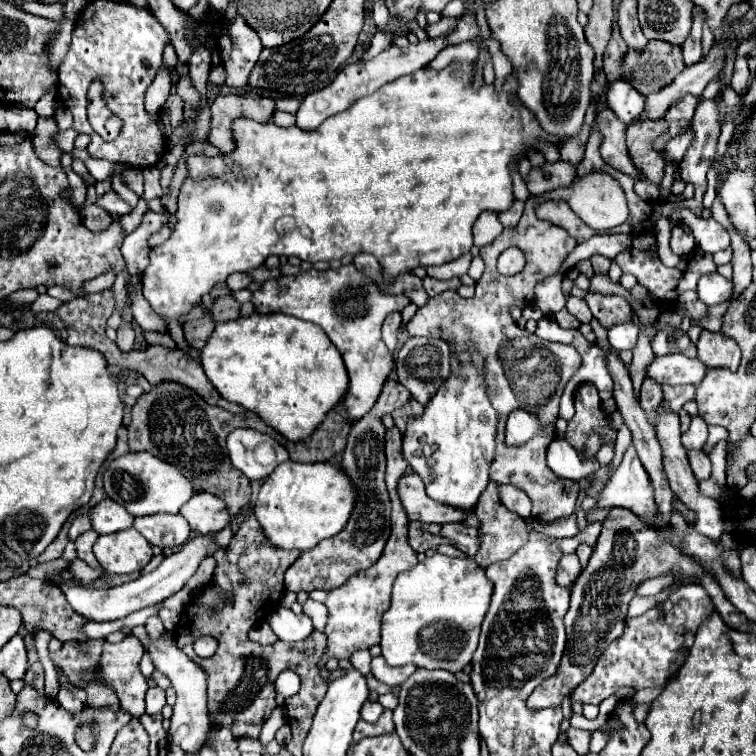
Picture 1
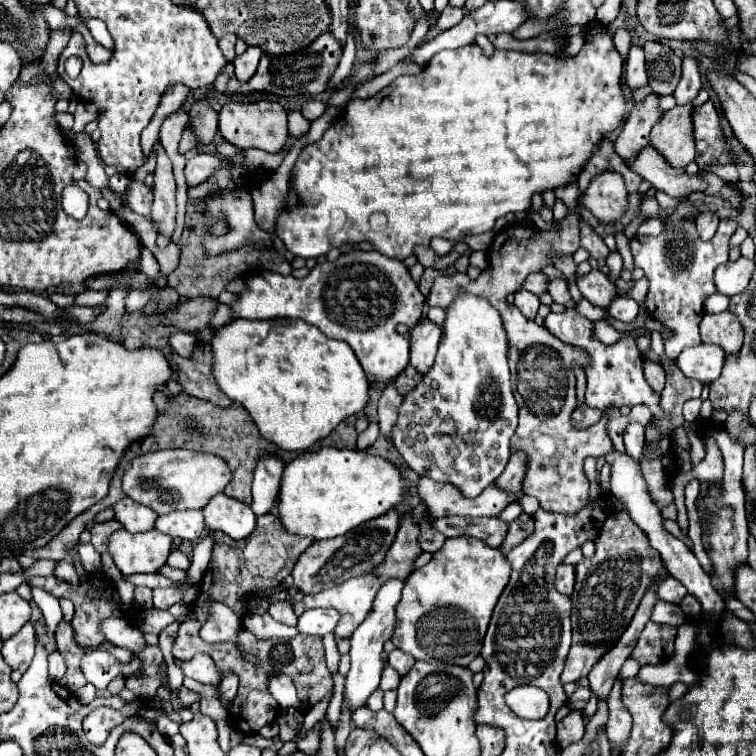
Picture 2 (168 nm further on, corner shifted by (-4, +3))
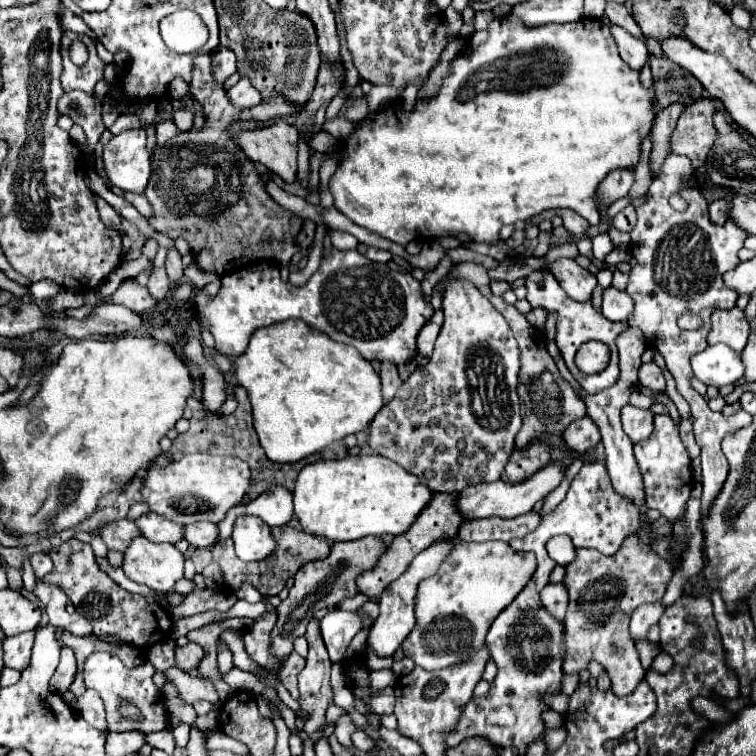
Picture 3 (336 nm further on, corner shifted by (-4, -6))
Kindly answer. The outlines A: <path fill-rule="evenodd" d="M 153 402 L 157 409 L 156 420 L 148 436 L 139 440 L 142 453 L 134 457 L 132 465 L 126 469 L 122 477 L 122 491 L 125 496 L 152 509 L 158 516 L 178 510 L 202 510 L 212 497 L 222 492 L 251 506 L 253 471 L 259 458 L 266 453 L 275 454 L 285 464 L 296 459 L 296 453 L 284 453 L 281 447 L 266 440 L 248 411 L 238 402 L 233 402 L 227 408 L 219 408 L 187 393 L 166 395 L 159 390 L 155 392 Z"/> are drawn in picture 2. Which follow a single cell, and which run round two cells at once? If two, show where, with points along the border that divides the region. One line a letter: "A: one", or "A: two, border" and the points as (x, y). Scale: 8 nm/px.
A: two, border (141, 454), (165, 448), (215, 453), (230, 469), (230, 479), (223, 492)

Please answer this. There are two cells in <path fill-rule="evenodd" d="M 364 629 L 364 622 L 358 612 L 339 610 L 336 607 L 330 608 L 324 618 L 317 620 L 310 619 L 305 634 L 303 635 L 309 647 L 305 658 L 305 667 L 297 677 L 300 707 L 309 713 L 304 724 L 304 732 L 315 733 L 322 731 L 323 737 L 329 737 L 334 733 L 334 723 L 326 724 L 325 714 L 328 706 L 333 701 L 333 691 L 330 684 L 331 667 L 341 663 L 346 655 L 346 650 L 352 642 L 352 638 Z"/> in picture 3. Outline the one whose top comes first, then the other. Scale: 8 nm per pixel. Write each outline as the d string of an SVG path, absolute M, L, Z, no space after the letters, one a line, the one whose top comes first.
M334 607L330 608L319 623L331 664L341 663L352 638L364 629L362 617L357 611L349 612Z
M316 618L310 619L303 636L307 640L309 652L305 658L304 670L297 677L297 686L299 691L299 705L309 713L309 718L307 718L304 724L304 732L315 733L322 731L323 737L329 737L334 733L334 723L326 724L325 714L328 706L333 701L333 691L330 684L331 667L333 665L324 644L324 639L321 637L320 623Z

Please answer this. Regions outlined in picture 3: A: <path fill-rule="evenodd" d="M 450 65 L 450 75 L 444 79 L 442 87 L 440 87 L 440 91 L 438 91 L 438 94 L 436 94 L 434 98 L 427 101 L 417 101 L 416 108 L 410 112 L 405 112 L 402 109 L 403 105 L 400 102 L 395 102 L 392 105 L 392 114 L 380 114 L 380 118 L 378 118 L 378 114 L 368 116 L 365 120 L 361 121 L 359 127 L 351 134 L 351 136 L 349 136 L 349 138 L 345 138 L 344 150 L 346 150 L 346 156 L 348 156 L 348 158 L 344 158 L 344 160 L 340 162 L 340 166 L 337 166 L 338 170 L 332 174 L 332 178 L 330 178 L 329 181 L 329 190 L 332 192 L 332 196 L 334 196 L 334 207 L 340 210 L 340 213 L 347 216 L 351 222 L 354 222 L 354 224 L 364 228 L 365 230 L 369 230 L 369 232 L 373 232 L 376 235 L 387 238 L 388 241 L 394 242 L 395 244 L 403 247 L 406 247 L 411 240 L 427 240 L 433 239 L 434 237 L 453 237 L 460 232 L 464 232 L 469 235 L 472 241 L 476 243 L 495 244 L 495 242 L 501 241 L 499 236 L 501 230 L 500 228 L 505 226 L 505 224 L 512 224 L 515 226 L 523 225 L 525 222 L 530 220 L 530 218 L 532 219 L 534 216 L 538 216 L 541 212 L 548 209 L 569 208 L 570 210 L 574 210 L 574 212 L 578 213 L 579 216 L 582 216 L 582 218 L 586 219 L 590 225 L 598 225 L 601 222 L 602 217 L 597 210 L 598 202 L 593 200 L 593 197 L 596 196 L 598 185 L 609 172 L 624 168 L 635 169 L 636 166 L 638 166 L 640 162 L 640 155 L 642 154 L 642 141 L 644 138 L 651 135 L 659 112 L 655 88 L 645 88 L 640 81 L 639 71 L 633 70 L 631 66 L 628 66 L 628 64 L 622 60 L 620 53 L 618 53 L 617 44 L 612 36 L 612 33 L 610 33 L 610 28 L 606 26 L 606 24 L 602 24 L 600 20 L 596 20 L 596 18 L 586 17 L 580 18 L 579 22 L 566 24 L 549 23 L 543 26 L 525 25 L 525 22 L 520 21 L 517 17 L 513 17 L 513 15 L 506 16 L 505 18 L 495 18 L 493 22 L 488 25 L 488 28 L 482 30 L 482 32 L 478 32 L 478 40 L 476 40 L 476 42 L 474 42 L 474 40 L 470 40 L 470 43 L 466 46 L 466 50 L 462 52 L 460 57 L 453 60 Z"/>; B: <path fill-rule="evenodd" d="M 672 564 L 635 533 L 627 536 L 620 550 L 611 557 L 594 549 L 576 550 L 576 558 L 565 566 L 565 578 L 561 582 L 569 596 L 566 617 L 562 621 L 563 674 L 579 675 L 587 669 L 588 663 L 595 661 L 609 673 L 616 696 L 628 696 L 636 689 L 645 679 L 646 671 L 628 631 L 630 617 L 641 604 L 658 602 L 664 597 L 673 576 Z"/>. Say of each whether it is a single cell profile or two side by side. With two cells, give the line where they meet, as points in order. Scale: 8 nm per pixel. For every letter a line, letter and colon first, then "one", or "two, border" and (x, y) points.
A: one
B: one

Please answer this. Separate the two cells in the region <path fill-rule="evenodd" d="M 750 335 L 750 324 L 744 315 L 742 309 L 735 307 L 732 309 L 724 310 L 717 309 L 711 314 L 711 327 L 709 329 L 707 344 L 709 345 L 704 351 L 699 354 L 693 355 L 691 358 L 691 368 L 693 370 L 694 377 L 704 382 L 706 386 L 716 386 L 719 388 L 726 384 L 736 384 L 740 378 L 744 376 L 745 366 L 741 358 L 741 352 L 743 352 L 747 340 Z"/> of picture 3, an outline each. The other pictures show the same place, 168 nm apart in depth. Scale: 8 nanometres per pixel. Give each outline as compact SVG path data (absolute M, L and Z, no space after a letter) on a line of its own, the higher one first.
M735 307L717 309L711 314L707 344L722 343L730 346L737 354L743 352L750 335L750 324L742 309Z
M722 343L709 345L704 351L693 355L691 368L699 381L716 388L736 384L745 371L741 354Z

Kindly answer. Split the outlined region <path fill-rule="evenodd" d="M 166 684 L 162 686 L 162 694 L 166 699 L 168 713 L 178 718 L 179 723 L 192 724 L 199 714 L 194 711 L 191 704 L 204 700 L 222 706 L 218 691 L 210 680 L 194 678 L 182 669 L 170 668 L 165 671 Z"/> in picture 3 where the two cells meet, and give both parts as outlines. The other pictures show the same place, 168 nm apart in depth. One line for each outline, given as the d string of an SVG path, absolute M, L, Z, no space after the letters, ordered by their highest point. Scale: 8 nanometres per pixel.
M179 667L165 671L164 677L169 682L173 682L180 698L188 702L189 705L199 700L204 700L216 705L216 707L222 706L218 691L210 680L206 680L204 677L194 678L191 675L189 676Z
M166 679L166 684L162 686L162 694L166 699L166 708L168 713L172 716L178 718L179 723L192 724L196 720L196 716L199 714L194 711L192 705L189 705L188 702L185 702L180 698L179 693L177 693L176 686L173 685L173 682L169 682Z

